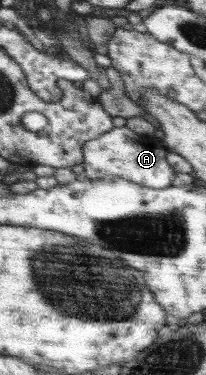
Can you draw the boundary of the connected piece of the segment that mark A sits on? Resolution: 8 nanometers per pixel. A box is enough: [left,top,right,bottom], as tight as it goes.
[83,126,180,189]

